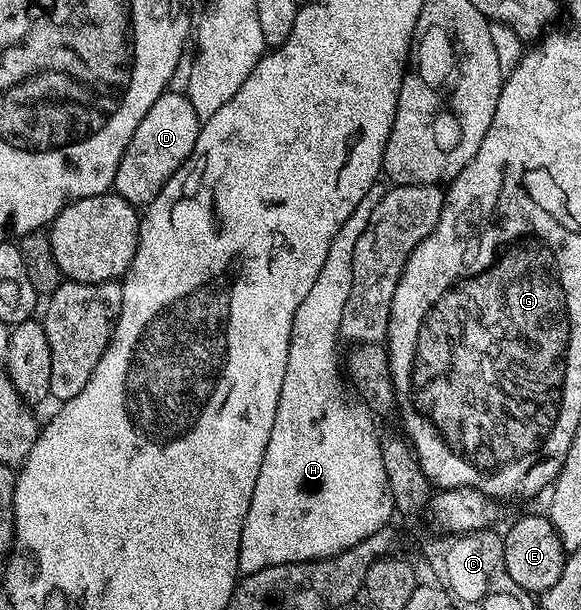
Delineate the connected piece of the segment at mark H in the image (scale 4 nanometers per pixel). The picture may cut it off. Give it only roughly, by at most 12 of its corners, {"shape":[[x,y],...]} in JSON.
{"shape":[[340,225],[292,317],[238,570],[333,559],[391,522],[371,416],[334,342],[352,249]]}

